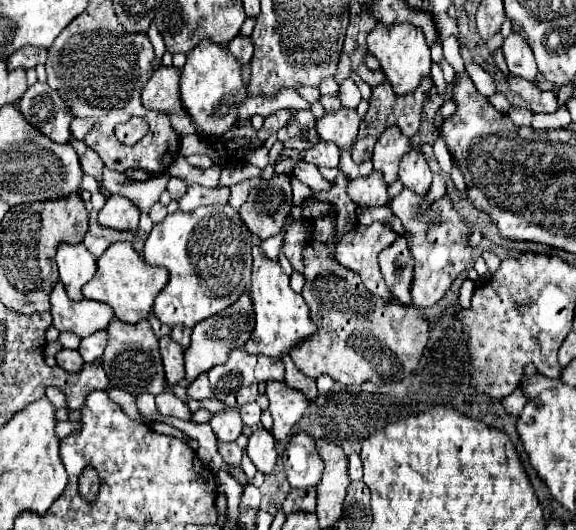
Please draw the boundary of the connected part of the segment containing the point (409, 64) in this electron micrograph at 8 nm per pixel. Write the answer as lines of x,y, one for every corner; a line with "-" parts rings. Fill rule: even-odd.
378,23
370,33
368,33
368,53
374,55
380,61
380,67
390,81
392,89
396,95
408,95
418,89
422,79
430,77
430,47
424,41
422,29
410,25
410,23
396,23
392,27

